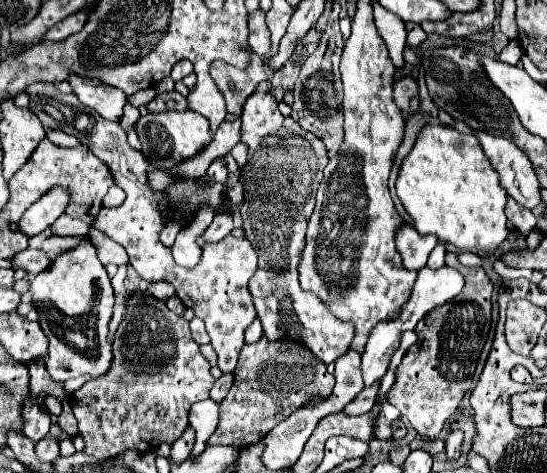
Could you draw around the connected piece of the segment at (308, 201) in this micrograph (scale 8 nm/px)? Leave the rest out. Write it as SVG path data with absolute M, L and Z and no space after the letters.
M270 92L250 94L240 120L240 142L248 146L248 162L240 172L240 182L244 186L242 220L246 238L258 252L258 270L248 288L264 336L272 342L284 338L302 342L318 360L330 364L340 352L350 348L354 336L352 324L340 324L316 294L304 292L298 284L306 224L314 210L314 196L322 180L322 170L328 164L324 142L300 128L292 118L282 116Z

